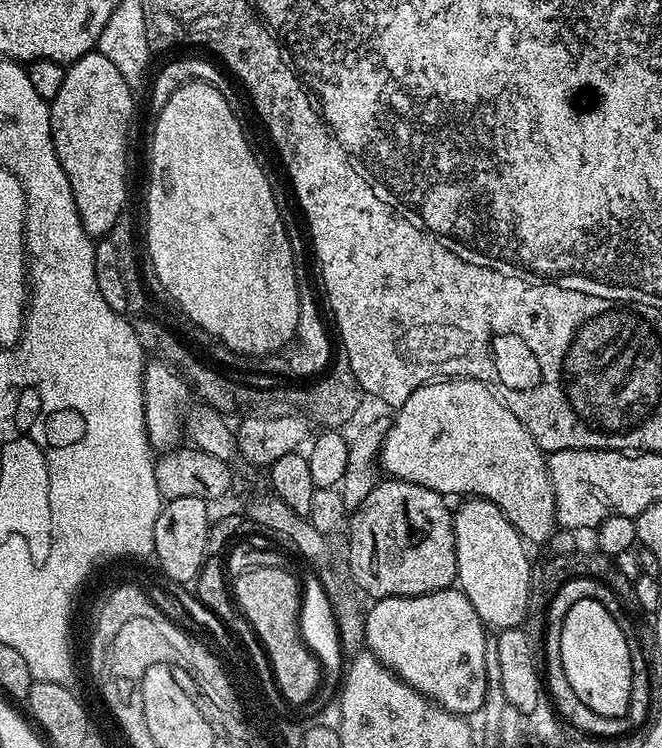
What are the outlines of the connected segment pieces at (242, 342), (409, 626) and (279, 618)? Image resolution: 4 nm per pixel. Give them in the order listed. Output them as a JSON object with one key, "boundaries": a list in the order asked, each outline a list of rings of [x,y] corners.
{"boundaries":[[[[195,80],[184,84],[155,113],[156,125],[152,128],[152,165],[148,168],[148,256],[152,259],[152,272],[164,292],[201,328],[209,332],[216,340],[221,340],[232,352],[241,352],[241,357],[255,358],[268,356],[285,348],[296,336],[298,314],[300,313],[300,285],[296,280],[296,260],[292,257],[292,244],[288,241],[288,232],[284,229],[284,220],[280,217],[280,208],[276,205],[276,196],[272,193],[272,184],[264,173],[262,165],[256,161],[248,140],[244,137],[244,128],[236,117],[234,109],[228,105],[225,93],[221,89]]],[[[455,587],[443,588],[437,592],[430,594],[422,594],[421,596],[387,596],[381,600],[376,600],[369,607],[368,617],[366,618],[366,630],[364,631],[364,642],[367,651],[384,663],[391,672],[395,672],[400,679],[406,681],[414,690],[418,690],[423,696],[429,700],[439,704],[447,712],[454,712],[457,716],[465,718],[471,717],[471,712],[479,713],[484,704],[484,695],[486,694],[486,669],[485,669],[485,645],[486,645],[486,625],[480,619],[480,615],[474,610],[474,606],[465,598],[463,592]]],[[[258,568],[235,577],[234,603],[248,619],[248,628],[255,633],[259,647],[264,650],[277,688],[286,692],[292,700],[309,703],[321,691],[322,673],[319,661],[303,640],[299,628],[301,581],[291,576],[288,568]]]]}

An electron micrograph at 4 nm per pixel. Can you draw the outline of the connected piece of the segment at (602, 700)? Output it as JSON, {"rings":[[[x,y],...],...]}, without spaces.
{"rings":[[[584,596],[576,600],[570,610],[566,610],[566,618],[562,622],[560,657],[570,690],[574,690],[574,694],[578,694],[578,698],[582,698],[582,702],[594,710],[594,714],[627,717],[632,697],[630,646],[622,626],[618,626],[603,599]]]}

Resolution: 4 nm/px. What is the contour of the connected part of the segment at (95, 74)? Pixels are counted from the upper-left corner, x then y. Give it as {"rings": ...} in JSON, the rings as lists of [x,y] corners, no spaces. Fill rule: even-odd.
{"rings":[[[93,50],[67,65],[62,86],[50,101],[54,150],[70,182],[74,206],[78,206],[78,218],[86,234],[93,238],[107,237],[118,218],[126,212],[124,203],[128,200],[128,123],[132,120],[132,92],[133,85],[128,84],[122,74],[118,74],[110,58]]]}

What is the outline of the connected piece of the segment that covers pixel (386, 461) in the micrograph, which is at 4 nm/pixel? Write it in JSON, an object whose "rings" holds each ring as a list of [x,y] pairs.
{"rings":[[[437,378],[431,384],[418,386],[418,390],[414,390],[414,394],[410,394],[410,398],[406,398],[406,402],[399,405],[395,412],[396,421],[390,426],[387,425],[384,441],[380,443],[380,454],[378,457],[379,467],[384,467],[388,471],[385,473],[391,479],[405,480],[406,482],[414,482],[418,486],[426,486],[426,490],[434,490],[445,498],[460,496],[459,498],[489,500],[494,506],[498,506],[498,510],[502,510],[502,514],[506,514],[506,518],[510,518],[512,525],[520,531],[521,536],[524,537],[529,545],[547,545],[551,541],[552,534],[557,531],[558,525],[556,523],[554,490],[550,482],[546,454],[540,449],[538,442],[534,442],[530,430],[526,430],[526,426],[522,426],[522,422],[518,418],[514,418],[514,414],[510,414],[508,407],[499,400],[488,385],[483,384],[481,380],[469,380],[467,378]]]}

